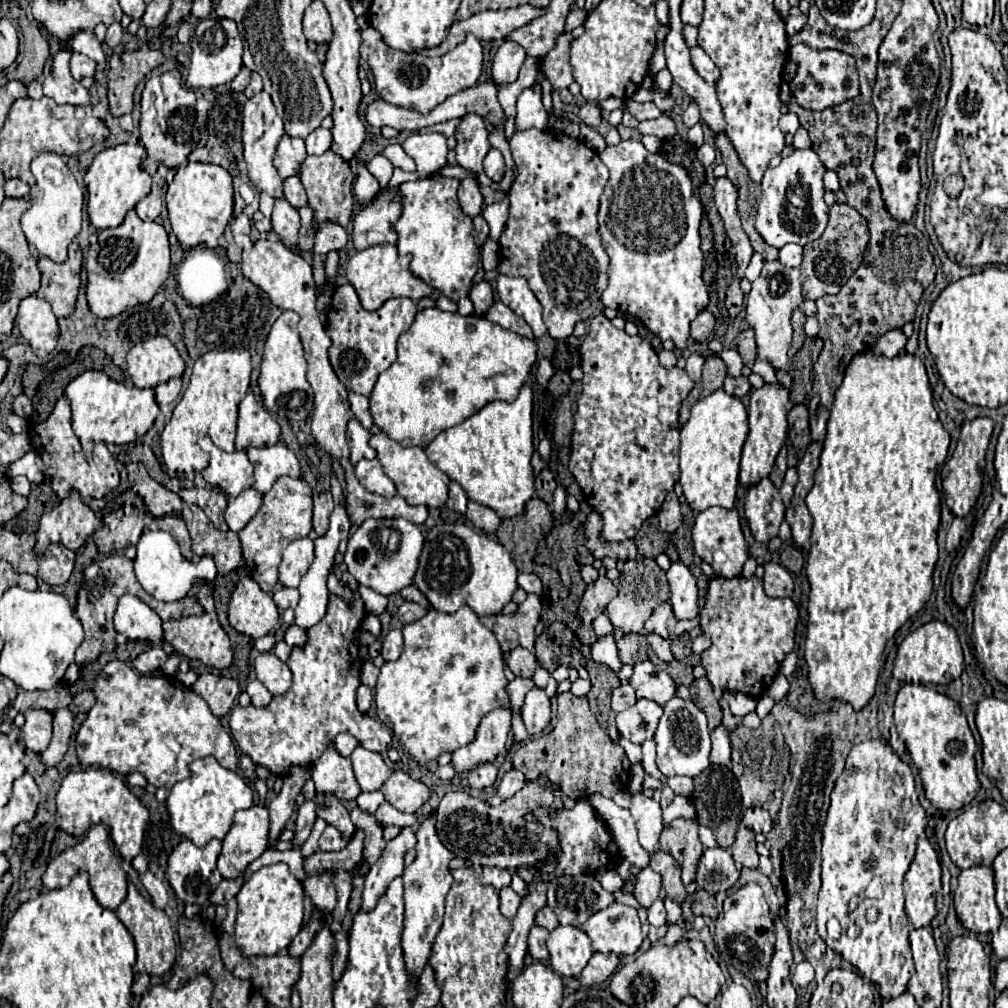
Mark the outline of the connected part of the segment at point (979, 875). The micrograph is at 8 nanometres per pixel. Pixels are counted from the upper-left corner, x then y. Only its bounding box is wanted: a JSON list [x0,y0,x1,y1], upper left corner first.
[953,865,1001,933]

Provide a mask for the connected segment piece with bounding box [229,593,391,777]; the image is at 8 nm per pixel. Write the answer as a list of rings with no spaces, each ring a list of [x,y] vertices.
[[[359,593],[353,595],[351,603],[343,601],[337,595],[329,597],[329,609],[323,621],[319,625],[307,629],[307,643],[303,647],[293,647],[291,657],[289,657],[289,667],[293,671],[293,685],[287,693],[275,695],[267,707],[235,707],[229,719],[231,733],[241,749],[241,753],[249,755],[255,765],[261,765],[269,769],[273,775],[287,775],[287,771],[293,765],[301,767],[311,767],[321,755],[323,749],[327,749],[329,741],[337,733],[351,733],[365,749],[383,753],[389,747],[389,727],[377,719],[371,719],[365,713],[359,713],[355,705],[355,691],[361,685],[359,675],[361,675],[361,665],[363,661],[359,659],[359,635],[361,635],[361,623],[365,619],[365,605]]]

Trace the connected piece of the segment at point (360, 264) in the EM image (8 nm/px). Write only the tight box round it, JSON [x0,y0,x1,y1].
[347,243,435,311]

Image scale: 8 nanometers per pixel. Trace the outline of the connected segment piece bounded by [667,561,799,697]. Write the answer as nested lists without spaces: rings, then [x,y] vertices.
[[[671,563],[667,571],[671,585],[671,605],[677,619],[699,617],[703,633],[711,639],[711,647],[701,653],[701,665],[707,671],[717,693],[737,691],[751,697],[759,697],[773,683],[779,667],[789,651],[795,647],[795,625],[799,611],[795,603],[787,599],[767,597],[759,577],[745,579],[715,575],[709,581],[709,591],[705,593],[705,605],[699,607],[697,583],[691,571],[683,563]]]

